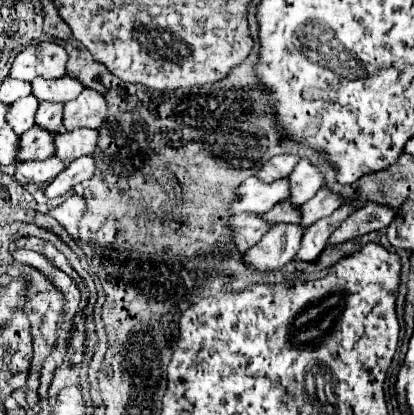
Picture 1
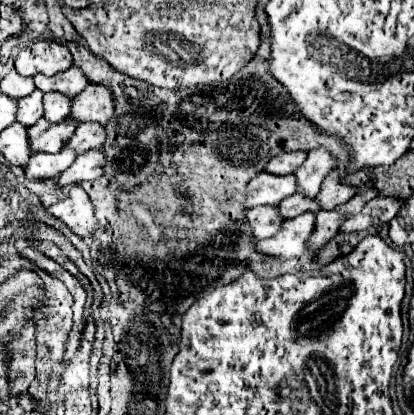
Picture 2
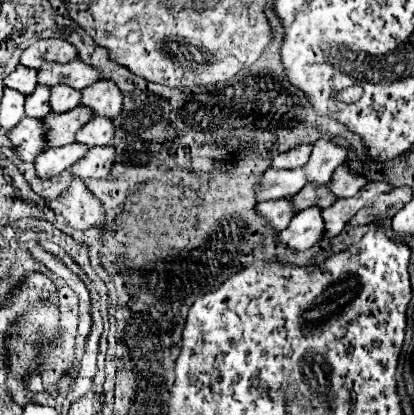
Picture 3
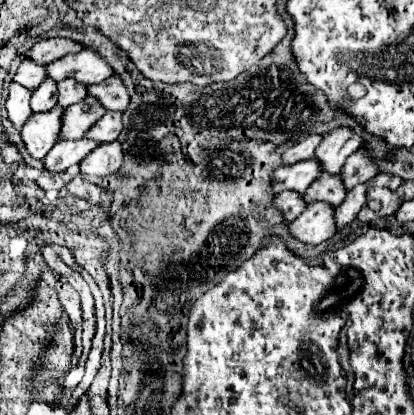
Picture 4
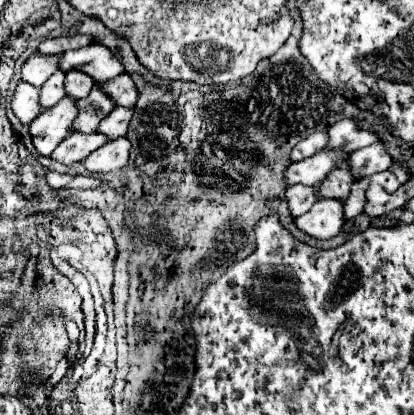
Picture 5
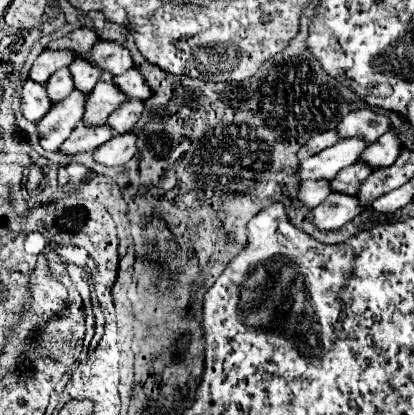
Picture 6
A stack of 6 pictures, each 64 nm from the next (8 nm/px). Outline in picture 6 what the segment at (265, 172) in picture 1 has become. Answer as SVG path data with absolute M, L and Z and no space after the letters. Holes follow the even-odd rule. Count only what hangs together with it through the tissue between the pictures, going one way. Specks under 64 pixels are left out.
M328 130L328 132L320 132L320 134L316 134L316 136L310 136L310 140L300 148L298 158L300 158L300 160L310 158L310 156L318 154L320 150L336 144L336 140L338 140L338 136L336 136L334 130Z

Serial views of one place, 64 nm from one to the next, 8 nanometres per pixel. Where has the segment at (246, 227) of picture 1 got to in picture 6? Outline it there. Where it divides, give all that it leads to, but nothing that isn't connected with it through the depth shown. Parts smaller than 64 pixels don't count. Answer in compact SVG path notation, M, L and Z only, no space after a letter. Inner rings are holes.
M304 180L298 186L296 198L304 208L316 208L328 194L332 194L328 180Z

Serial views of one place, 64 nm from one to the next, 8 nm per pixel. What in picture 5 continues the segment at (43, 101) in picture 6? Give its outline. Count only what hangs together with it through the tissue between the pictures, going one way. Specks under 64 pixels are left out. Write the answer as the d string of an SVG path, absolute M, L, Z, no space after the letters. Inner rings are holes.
M18 82L16 90L14 90L14 98L10 102L10 108L22 124L30 124L42 110L38 106L38 90L30 84Z

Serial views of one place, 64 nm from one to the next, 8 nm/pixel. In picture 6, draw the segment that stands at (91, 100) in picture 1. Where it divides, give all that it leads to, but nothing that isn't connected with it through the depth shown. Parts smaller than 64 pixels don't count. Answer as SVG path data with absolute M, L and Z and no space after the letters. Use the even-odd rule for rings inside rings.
M130 68L128 72L116 76L114 84L120 88L120 92L124 92L126 100L146 100L150 96L150 88L136 68Z

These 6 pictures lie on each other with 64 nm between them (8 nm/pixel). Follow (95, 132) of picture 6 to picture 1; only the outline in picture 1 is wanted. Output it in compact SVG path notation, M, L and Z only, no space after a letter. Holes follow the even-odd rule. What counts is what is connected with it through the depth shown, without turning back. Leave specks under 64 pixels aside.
M50 156L48 160L42 160L42 162L18 164L14 180L22 186L26 186L26 184L42 186L42 184L48 184L52 178L56 178L64 170L64 166L66 164L62 160L58 160L56 156Z

